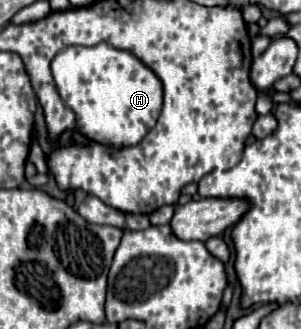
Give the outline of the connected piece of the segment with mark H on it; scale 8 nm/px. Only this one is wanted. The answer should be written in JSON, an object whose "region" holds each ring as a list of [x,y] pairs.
{"region":[[[100,43],[96,47],[66,47],[52,61],[52,75],[64,103],[76,113],[78,131],[86,137],[108,143],[114,147],[128,147],[140,143],[140,139],[156,125],[162,107],[162,87],[156,75],[148,71],[132,53],[116,51],[114,47]]]}

